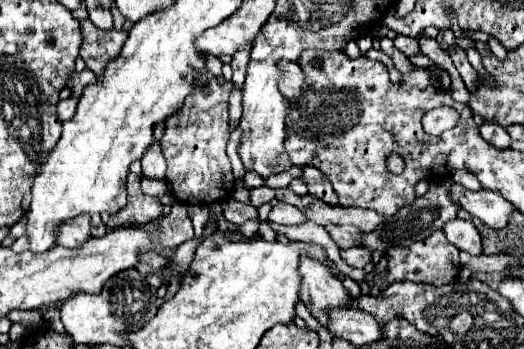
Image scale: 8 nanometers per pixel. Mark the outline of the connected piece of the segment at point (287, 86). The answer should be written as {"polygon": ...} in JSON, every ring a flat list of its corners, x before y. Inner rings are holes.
{"polygon":[[281,63,281,83,279,83,279,91,287,97,287,99,299,99,301,91,305,89,305,77,303,71,299,69,297,63]]}

